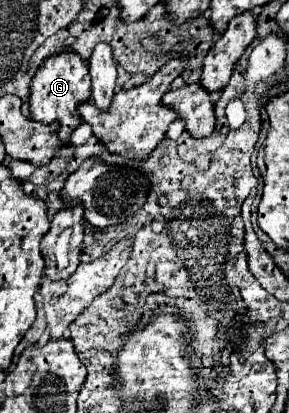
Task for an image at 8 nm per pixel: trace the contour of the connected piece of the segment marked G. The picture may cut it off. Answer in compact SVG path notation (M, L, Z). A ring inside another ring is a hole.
M61 52L57 56L47 58L31 82L31 98L29 98L31 118L43 124L59 122L59 140L63 144L69 144L73 130L81 124L77 106L87 102L89 98L91 98L91 80L87 66L77 54Z

